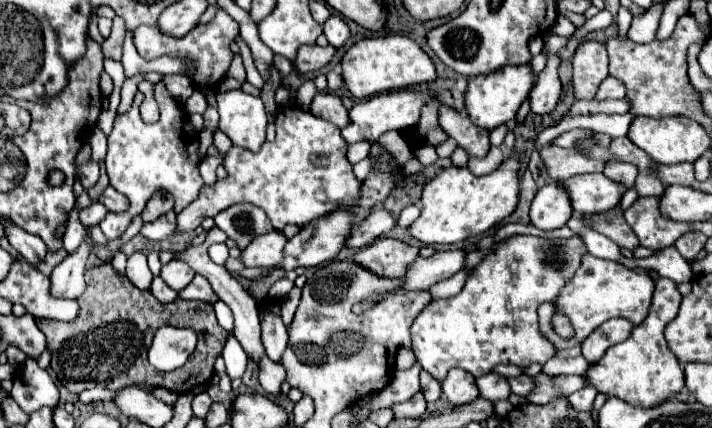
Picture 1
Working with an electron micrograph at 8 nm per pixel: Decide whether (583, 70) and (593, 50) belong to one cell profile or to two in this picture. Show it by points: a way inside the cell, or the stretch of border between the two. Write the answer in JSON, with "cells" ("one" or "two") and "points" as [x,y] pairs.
{"cells":"one","points":[[589,63]]}

